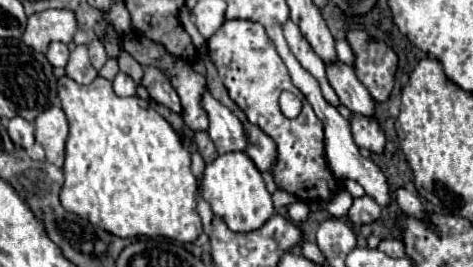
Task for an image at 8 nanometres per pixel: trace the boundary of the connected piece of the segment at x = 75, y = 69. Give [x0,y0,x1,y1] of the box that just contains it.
[66,45,98,85]

